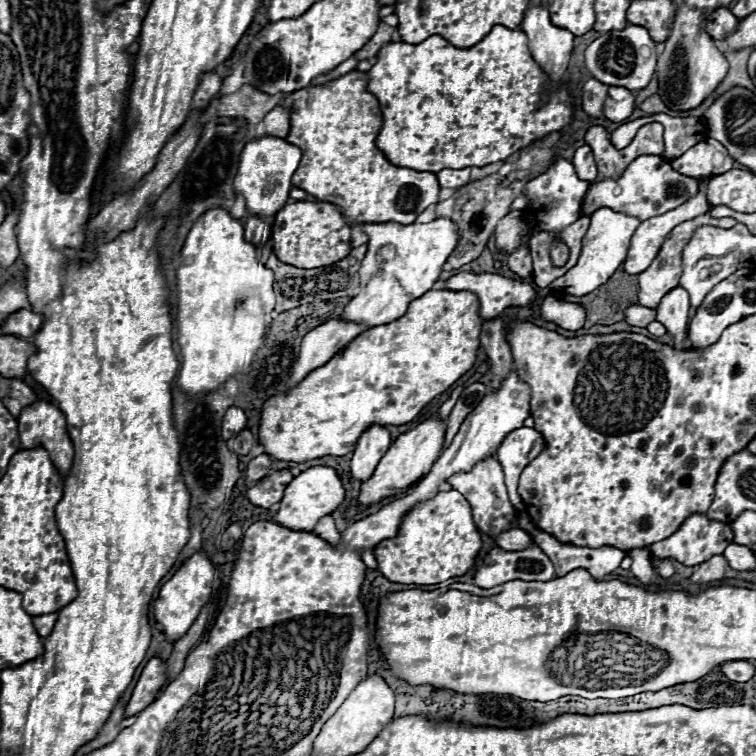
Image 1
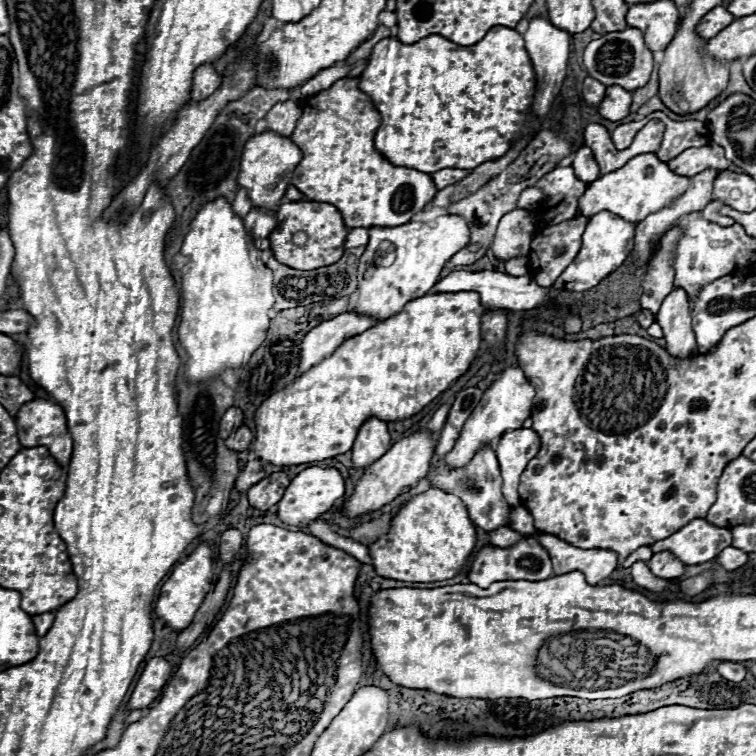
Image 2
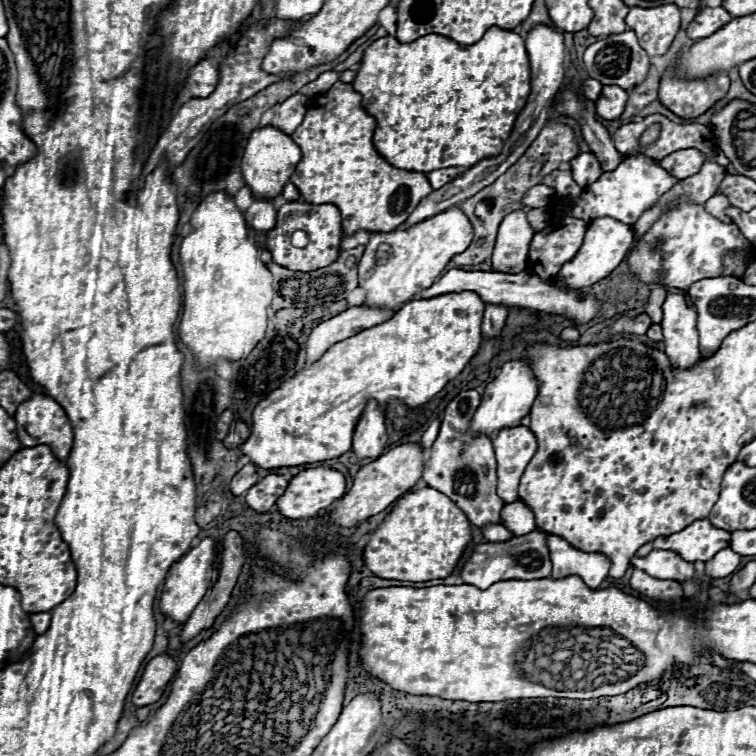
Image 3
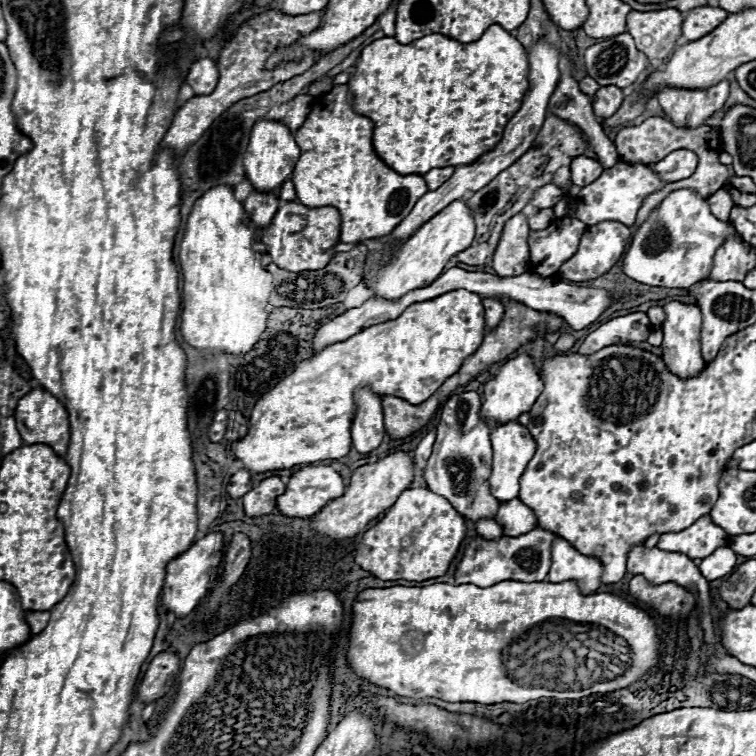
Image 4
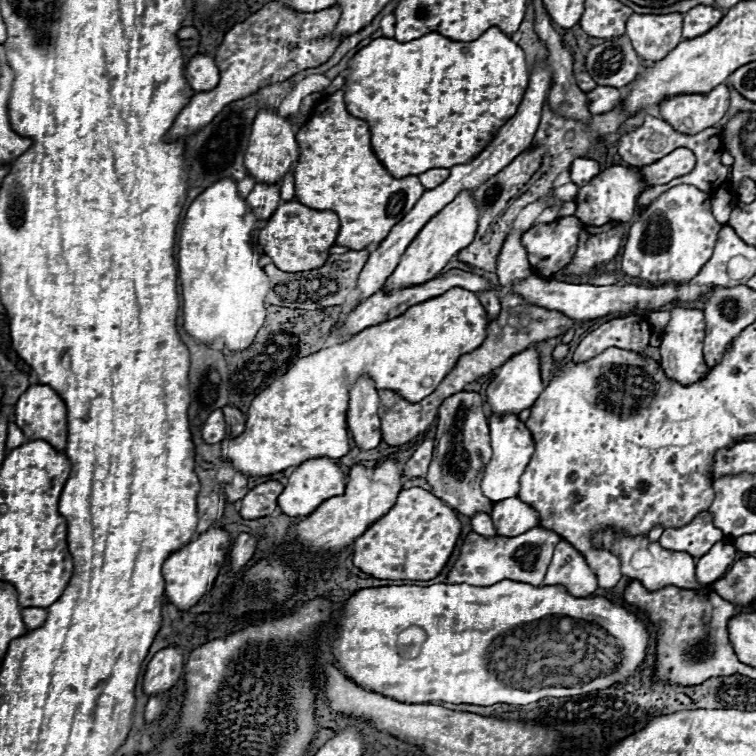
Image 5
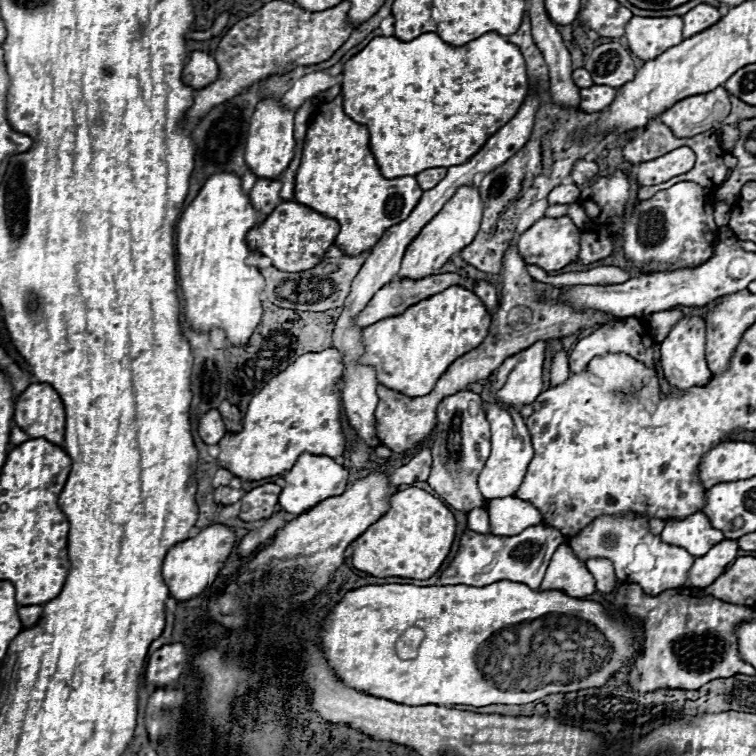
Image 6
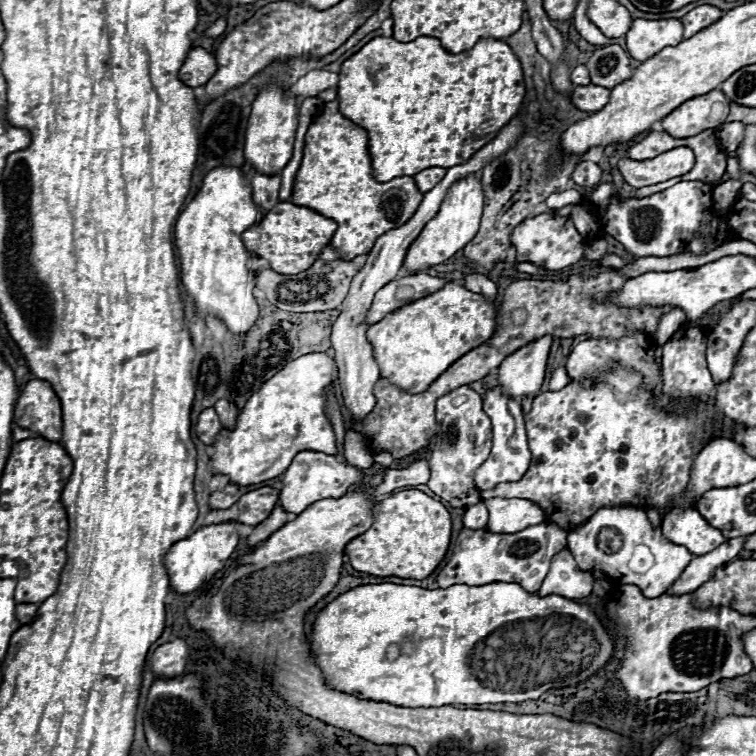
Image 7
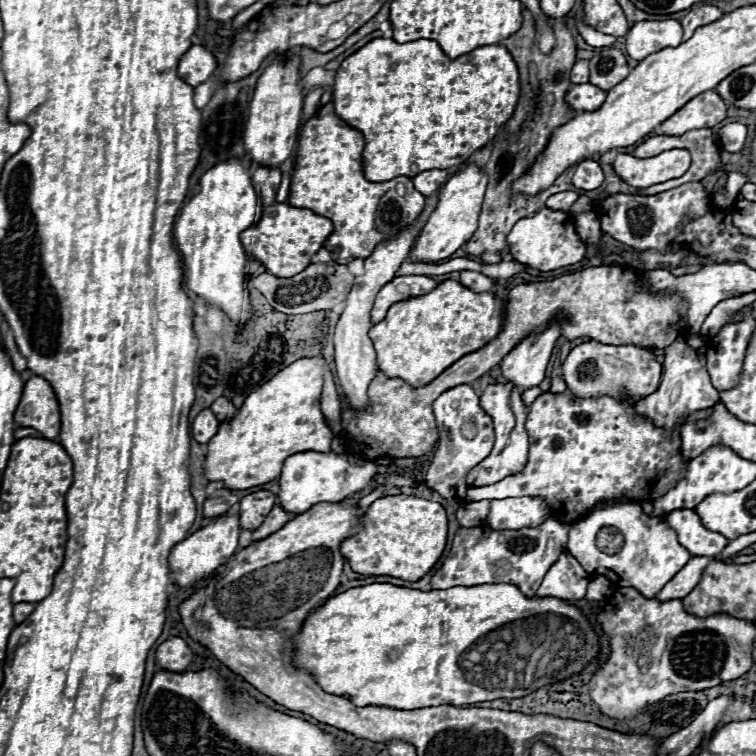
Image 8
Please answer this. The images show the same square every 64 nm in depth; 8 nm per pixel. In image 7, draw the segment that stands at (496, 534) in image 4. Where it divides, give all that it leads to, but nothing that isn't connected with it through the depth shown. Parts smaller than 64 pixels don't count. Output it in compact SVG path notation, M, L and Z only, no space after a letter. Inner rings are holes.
M482 502L468 506L464 512L464 526L470 530L486 530L488 524L488 514L486 514L486 506Z

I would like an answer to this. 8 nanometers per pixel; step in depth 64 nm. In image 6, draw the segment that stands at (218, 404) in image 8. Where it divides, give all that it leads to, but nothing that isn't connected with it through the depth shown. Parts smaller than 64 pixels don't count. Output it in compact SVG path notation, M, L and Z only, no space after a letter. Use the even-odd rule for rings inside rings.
M228 400L222 402L222 406L218 406L220 414L222 414L222 420L226 424L226 430L228 432L240 432L242 430L242 414L236 406L232 406Z

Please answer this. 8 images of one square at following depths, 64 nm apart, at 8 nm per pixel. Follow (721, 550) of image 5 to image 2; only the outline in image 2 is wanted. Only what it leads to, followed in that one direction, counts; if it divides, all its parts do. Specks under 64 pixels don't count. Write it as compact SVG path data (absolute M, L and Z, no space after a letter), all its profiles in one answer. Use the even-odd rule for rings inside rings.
M728 546L726 550L722 550L722 554L718 554L718 562L726 570L738 570L738 568L746 566L748 560L750 560L748 554L740 548L734 548L734 546Z

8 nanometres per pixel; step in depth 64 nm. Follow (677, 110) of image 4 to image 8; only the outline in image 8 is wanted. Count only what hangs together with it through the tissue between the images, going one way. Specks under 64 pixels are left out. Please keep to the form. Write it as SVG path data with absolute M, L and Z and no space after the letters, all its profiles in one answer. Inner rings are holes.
M708 90L686 102L666 122L662 122L662 134L686 134L690 130L712 128L726 118L726 102L716 90Z

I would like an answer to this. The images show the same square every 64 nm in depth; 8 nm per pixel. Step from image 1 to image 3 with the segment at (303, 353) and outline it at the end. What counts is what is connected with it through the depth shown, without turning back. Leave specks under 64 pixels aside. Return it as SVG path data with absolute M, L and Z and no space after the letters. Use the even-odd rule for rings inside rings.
M356 306L340 312L338 316L318 324L306 342L306 364L314 364L316 360L322 358L326 350L330 350L334 344L370 328L376 324L386 322L392 318L396 310L380 310L380 308L366 308L366 306Z

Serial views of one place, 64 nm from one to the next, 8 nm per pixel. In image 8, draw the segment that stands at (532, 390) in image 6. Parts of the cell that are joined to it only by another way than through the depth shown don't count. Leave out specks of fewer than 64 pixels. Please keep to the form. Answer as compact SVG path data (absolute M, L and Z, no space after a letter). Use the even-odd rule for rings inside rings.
M562 320L558 322L552 322L550 328L542 330L542 332L534 332L530 334L528 338L524 338L510 354L506 354L506 358L502 360L502 378L506 382L512 382L516 388L520 390L528 390L528 388L536 388L540 386L540 382L544 380L544 372L546 372L546 364L550 360L550 354L552 354L552 348L554 348L554 342L562 336L560 334L560 324Z

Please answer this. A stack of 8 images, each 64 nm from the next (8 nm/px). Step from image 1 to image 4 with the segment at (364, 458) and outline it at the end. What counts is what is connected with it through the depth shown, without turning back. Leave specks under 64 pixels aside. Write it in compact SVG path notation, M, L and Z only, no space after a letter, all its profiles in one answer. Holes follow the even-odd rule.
M368 388L356 392L356 404L358 410L352 420L352 444L360 454L370 454L384 440L382 404Z

